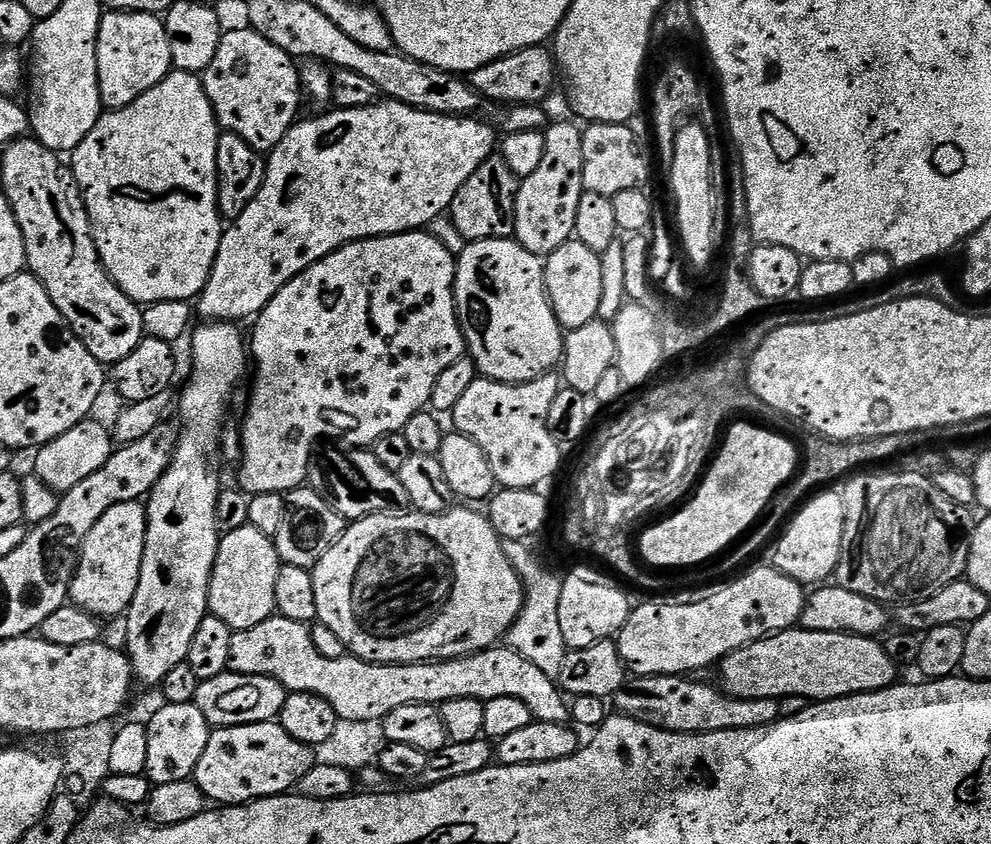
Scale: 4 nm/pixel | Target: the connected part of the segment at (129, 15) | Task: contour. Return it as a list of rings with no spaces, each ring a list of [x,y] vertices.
[[[105,11],[98,30],[98,86],[100,103],[105,109],[130,106],[146,90],[158,86],[173,71],[170,42],[164,21],[151,12]]]

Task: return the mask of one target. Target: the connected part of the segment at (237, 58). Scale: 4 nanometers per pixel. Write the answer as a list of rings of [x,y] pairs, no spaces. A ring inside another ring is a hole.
[[[243,26],[244,28],[232,28],[223,33],[220,38],[220,45],[218,46],[218,54],[214,54],[214,62],[210,62],[210,66],[202,73],[204,81],[204,89],[212,103],[212,109],[216,115],[216,123],[220,125],[225,132],[233,132],[238,134],[238,138],[242,138],[246,142],[250,142],[250,146],[254,146],[256,151],[261,154],[267,154],[276,148],[282,142],[285,134],[291,130],[293,124],[297,123],[298,115],[296,111],[300,108],[300,96],[302,97],[302,72],[298,67],[296,69],[297,61],[286,54],[286,50],[282,50],[278,46],[274,46],[274,42],[270,42],[266,38],[262,38],[262,34],[258,34],[250,26]]]

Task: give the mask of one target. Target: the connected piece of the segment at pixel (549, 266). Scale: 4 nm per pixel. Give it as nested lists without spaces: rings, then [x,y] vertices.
[[[578,239],[567,240],[544,260],[544,281],[548,301],[561,328],[571,330],[578,326],[586,326],[586,322],[597,319],[598,306],[602,302],[600,253],[590,250],[590,246],[582,246]]]

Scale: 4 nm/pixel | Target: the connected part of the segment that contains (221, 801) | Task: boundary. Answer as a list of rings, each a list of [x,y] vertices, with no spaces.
[[[262,722],[246,726],[230,726],[209,731],[206,751],[198,761],[194,781],[213,805],[231,806],[250,804],[267,796],[283,796],[291,793],[306,774],[316,765],[315,751],[309,745],[298,742],[282,730],[278,722]]]

